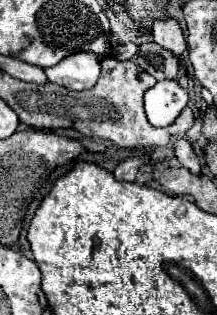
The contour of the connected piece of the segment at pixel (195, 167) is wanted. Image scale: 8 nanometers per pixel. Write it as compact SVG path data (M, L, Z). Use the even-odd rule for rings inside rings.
M181 138L175 142L175 156L179 158L181 166L187 168L191 174L199 174L201 172L201 162L197 158L197 154L191 148L191 142L187 138Z

